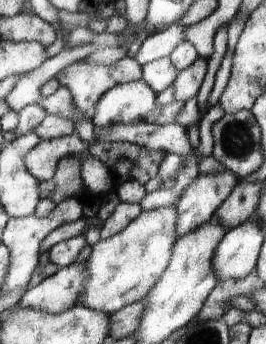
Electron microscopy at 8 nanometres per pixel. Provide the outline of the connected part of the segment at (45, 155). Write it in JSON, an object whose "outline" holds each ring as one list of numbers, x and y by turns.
{"outline":[[75,132,58,139,40,140,27,154,25,164,38,181,48,181,55,174,61,158,76,156,81,159,87,152,87,144]]}

